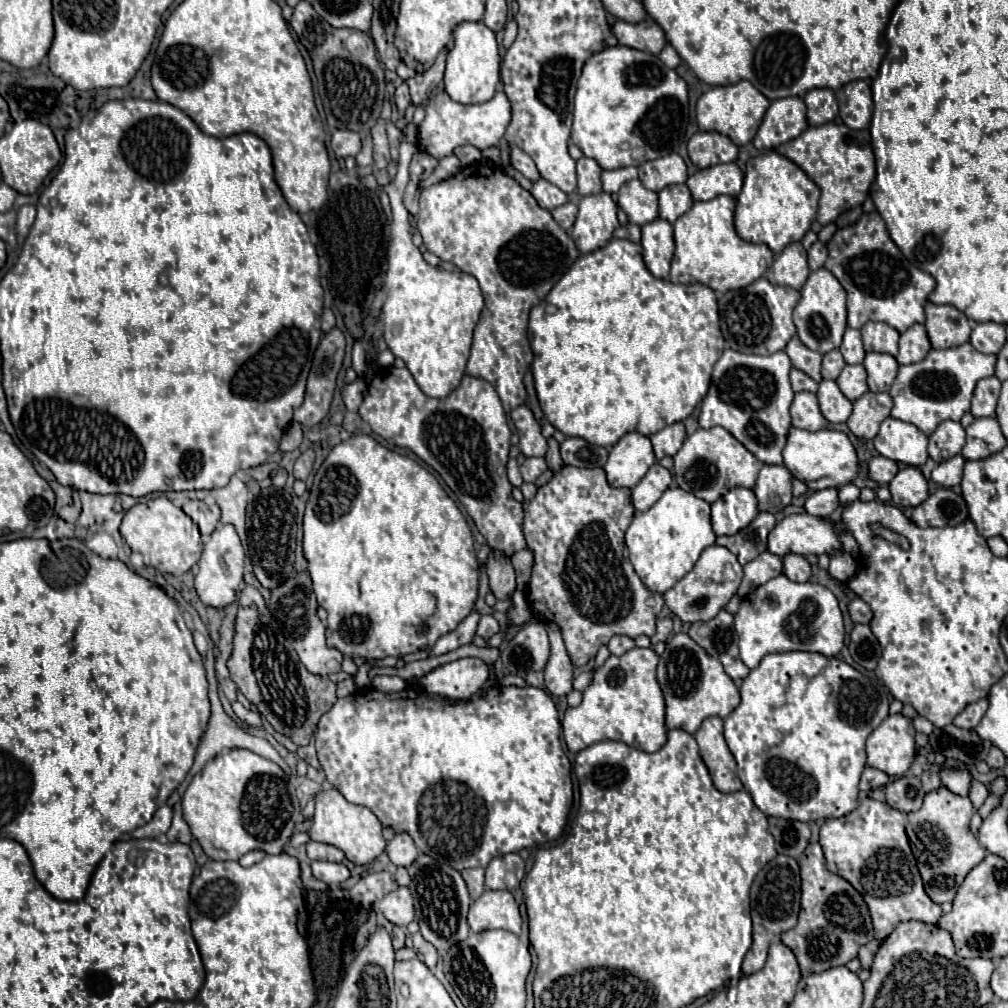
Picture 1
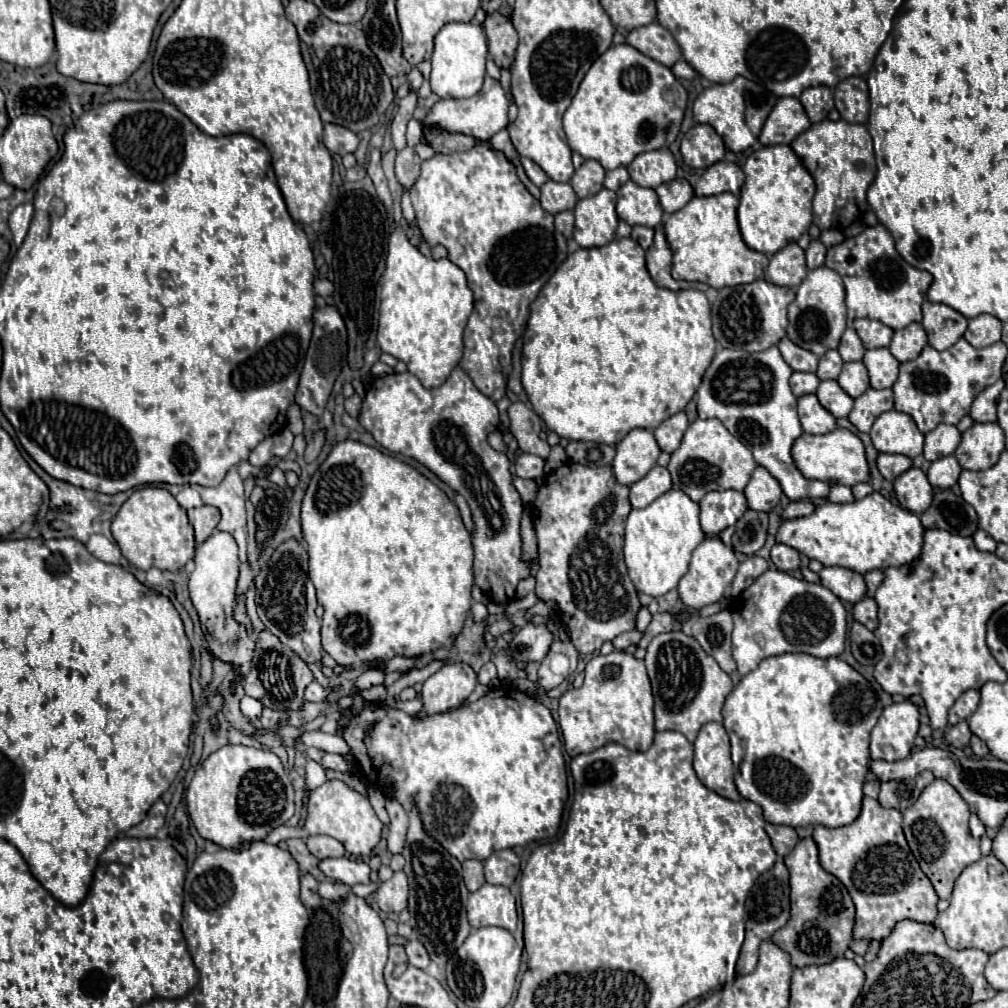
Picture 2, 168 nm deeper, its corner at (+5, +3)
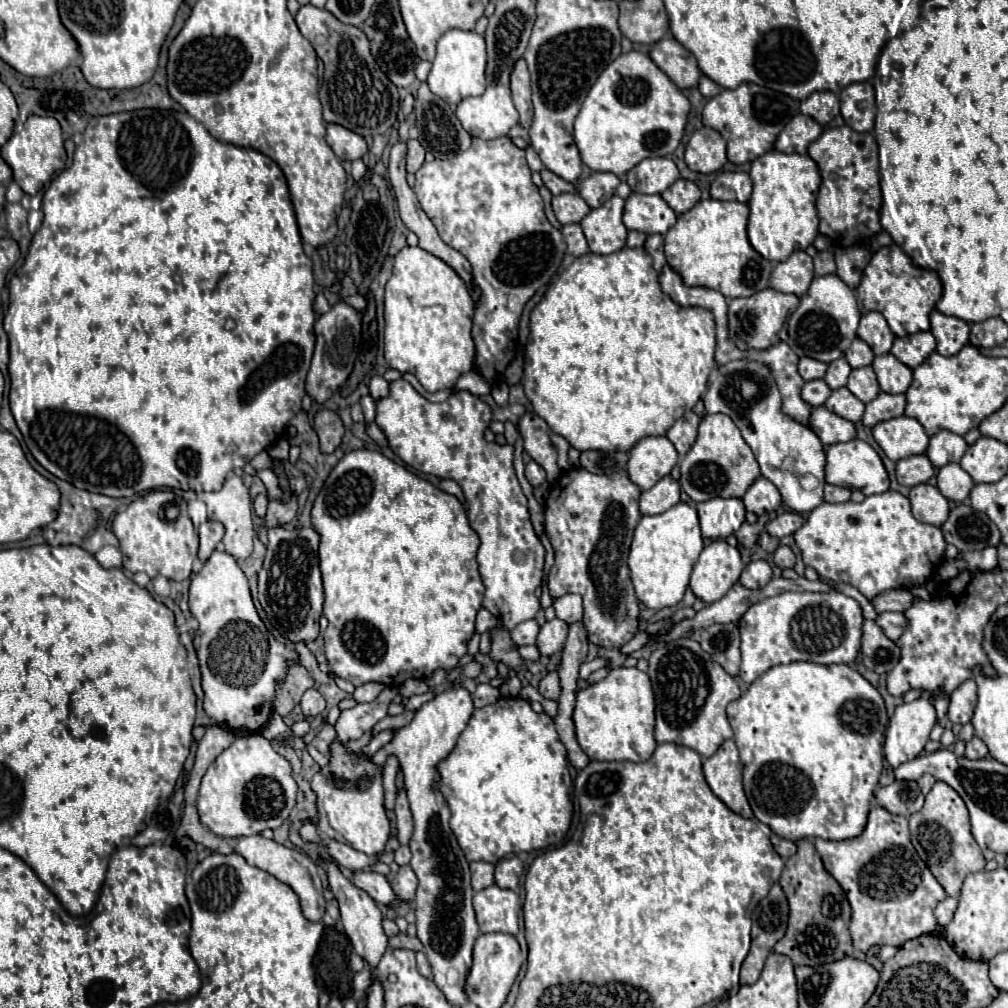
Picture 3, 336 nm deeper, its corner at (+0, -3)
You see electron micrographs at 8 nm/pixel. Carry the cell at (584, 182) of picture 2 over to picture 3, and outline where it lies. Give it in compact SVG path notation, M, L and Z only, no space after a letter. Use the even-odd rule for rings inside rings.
M592 173L588 179L584 179L578 185L578 193L594 209L606 203L606 199L614 195L618 185L620 185L620 177L616 177L614 173Z

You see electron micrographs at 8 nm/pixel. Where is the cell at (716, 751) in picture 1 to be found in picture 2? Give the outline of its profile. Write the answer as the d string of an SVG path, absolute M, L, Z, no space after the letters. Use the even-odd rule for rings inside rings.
M705 723L695 739L695 773L701 783L727 797L739 801L741 795L733 783L733 761L729 751L729 737L721 723Z

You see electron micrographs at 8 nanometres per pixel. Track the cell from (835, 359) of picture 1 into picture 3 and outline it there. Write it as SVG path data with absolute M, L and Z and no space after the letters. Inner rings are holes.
M842 357L842 359L836 359L834 363L828 365L828 371L826 371L826 377L824 381L828 383L830 389L840 389L846 385L846 379L850 375L852 367L848 365L848 361Z

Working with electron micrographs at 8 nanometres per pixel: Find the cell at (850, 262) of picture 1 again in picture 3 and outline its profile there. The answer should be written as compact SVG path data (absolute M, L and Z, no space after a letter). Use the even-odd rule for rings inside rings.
M898 247L878 249L868 267L864 269L862 283L858 287L858 307L862 313L880 311L894 335L906 337L918 331L930 331L930 311L942 295L942 281L936 271L926 271L912 265L912 259Z

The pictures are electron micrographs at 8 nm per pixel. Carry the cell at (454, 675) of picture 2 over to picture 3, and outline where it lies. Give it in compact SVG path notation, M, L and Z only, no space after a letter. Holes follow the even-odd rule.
M450 689L424 703L410 725L402 727L396 737L374 755L374 763L382 763L394 755L404 771L404 783L408 791L410 809L414 815L414 835L410 839L412 869L418 877L418 893L414 901L418 939L424 943L424 953L430 961L436 987L444 993L448 1003L462 1007L468 997L464 993L466 975L472 967L472 945L480 935L474 907L468 861L454 839L450 829L450 809L442 793L438 791L438 763L450 755L458 735L464 731L474 711L472 695L466 689Z

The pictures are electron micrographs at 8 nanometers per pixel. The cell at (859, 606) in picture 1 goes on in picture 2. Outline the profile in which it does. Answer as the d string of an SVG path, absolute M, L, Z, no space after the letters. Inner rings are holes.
M869 597L857 601L853 605L853 619L863 623L867 629L873 631L877 627L877 605L875 605L875 601Z

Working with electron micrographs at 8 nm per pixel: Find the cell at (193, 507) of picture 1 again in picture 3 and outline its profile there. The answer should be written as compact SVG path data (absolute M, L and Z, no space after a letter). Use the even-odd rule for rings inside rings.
M206 521L198 527L200 533L200 551L198 551L198 559L204 563L212 551L216 549L216 545L222 541L224 537L224 527L218 521Z

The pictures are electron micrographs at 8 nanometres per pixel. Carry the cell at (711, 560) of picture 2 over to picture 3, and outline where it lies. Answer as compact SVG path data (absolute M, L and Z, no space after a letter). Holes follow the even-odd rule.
M716 539L700 553L692 571L690 589L698 599L714 603L722 599L738 581L742 569L744 563L740 551L728 545L724 539Z

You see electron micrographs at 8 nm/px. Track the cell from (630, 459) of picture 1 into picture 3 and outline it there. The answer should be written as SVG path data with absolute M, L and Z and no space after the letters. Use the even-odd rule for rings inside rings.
M644 437L630 451L628 475L640 489L654 487L678 463L678 451L666 437Z

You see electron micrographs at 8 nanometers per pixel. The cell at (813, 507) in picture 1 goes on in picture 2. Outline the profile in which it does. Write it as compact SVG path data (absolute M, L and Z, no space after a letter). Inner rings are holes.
M801 499L801 501L791 501L785 509L783 509L783 519L795 519L795 517L803 517L803 515L809 515L813 513L815 505L807 499Z

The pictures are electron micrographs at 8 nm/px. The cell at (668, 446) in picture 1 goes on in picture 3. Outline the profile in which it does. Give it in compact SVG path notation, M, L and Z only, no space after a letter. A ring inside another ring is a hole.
M686 411L666 433L666 437L674 443L680 457L684 457L688 449L694 445L698 435L698 425L700 425L700 417L694 411Z

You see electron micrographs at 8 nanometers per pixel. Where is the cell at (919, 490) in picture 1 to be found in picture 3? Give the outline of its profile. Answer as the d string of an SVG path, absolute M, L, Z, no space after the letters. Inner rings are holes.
M928 483L912 487L910 503L912 503L914 517L922 523L942 527L942 523L946 521L946 515L950 515L948 499L936 487Z

